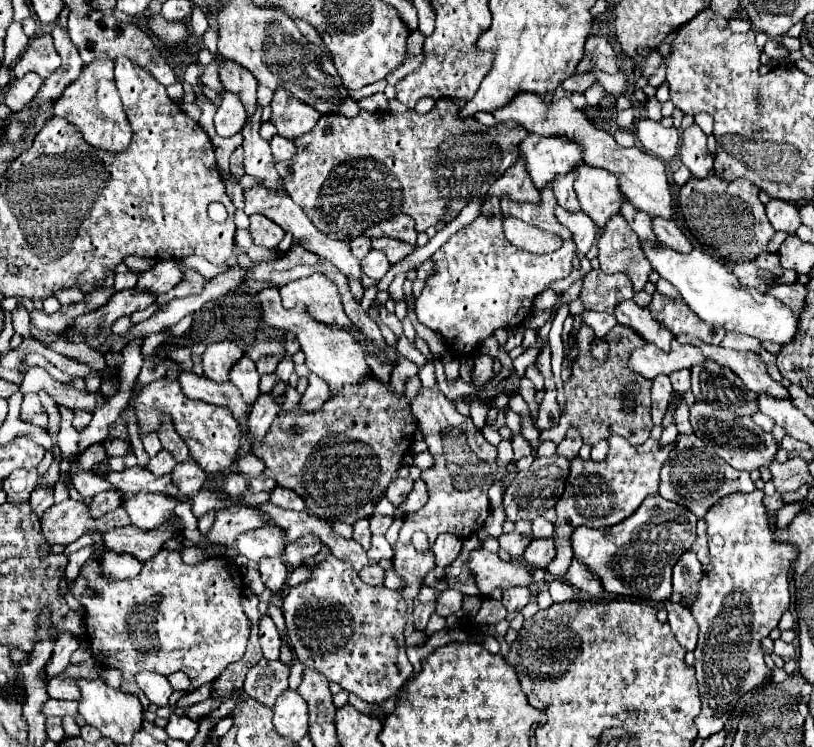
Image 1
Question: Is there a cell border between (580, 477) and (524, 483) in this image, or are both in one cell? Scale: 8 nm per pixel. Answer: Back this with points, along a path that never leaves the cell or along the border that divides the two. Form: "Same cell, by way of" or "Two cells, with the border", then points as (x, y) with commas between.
Two cells, with the border (555, 507), (557, 505), (557, 502), (559, 501), (559, 498), (561, 498), (566, 488), (566, 481), (568, 475), (570, 474), (570, 461)

